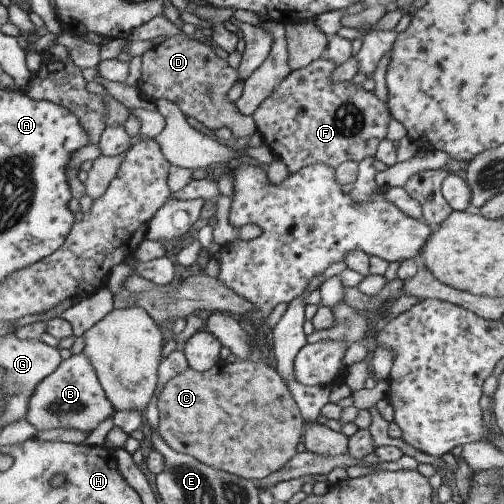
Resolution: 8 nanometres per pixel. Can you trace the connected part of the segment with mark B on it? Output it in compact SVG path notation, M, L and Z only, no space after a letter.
M81 352L65 357L61 367L38 385L31 396L26 420L39 431L59 428L92 431L105 418L114 418L116 412L117 409L115 410L115 406L107 397L91 360Z

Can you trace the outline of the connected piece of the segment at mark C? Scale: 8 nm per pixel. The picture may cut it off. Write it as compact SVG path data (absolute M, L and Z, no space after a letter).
M257 358L237 360L232 364L221 362L213 369L206 372L198 372L192 368L188 369L178 377L173 378L173 380L163 388L163 391L158 396L158 410L160 412L160 423L158 424L159 436L162 437L173 450L193 456L196 460L202 461L209 467L222 469L227 473L238 475L239 477L253 482L256 482L258 479L265 479L267 476L281 470L281 468L297 454L299 444L303 444L303 432L305 432L305 428L302 426L303 416L302 410L299 409L298 402L295 401L289 386L281 377L278 370L276 368L271 368L271 366L265 364L265 362L260 362Z

